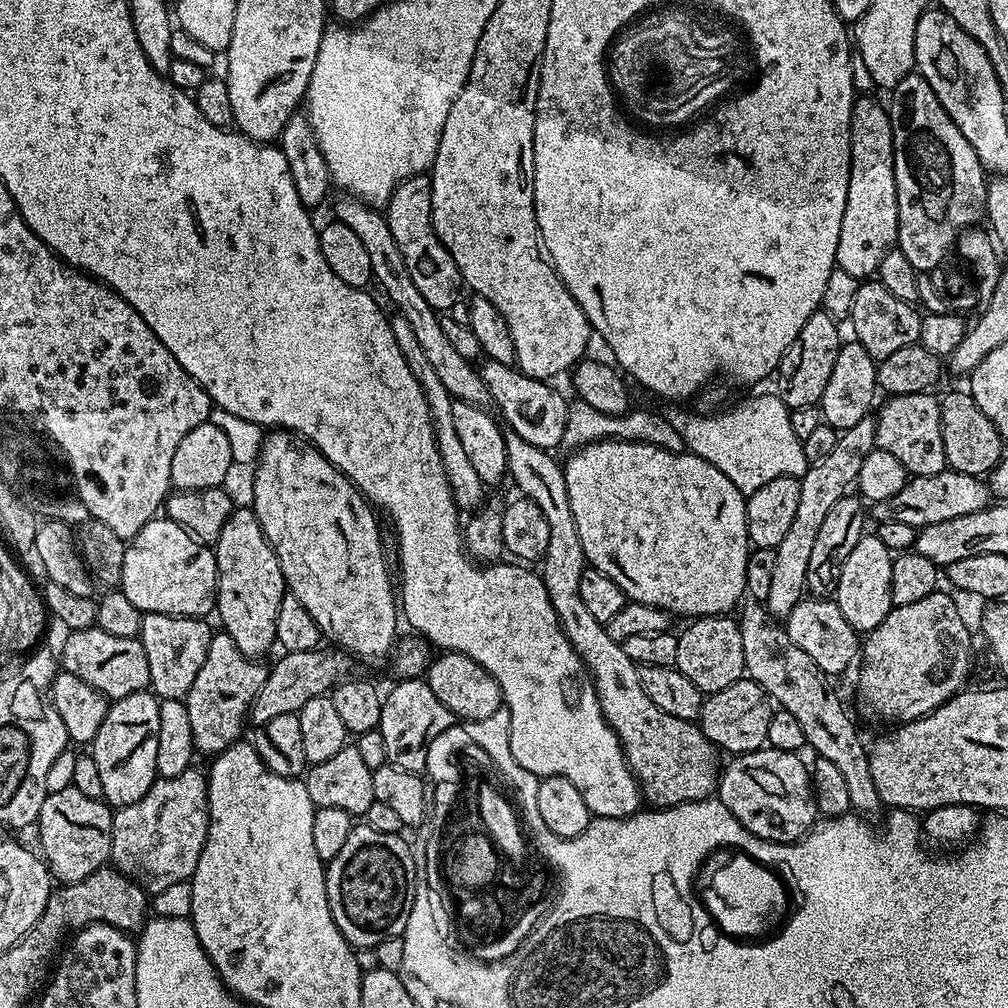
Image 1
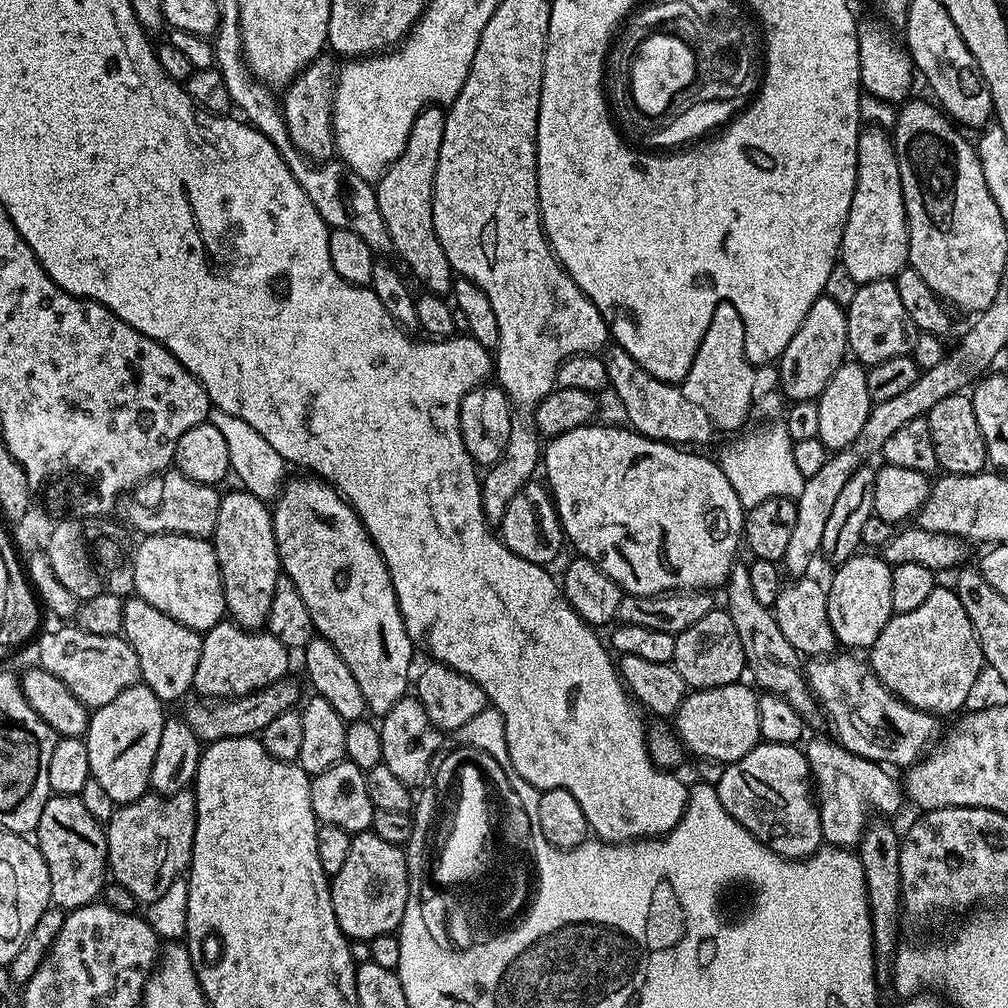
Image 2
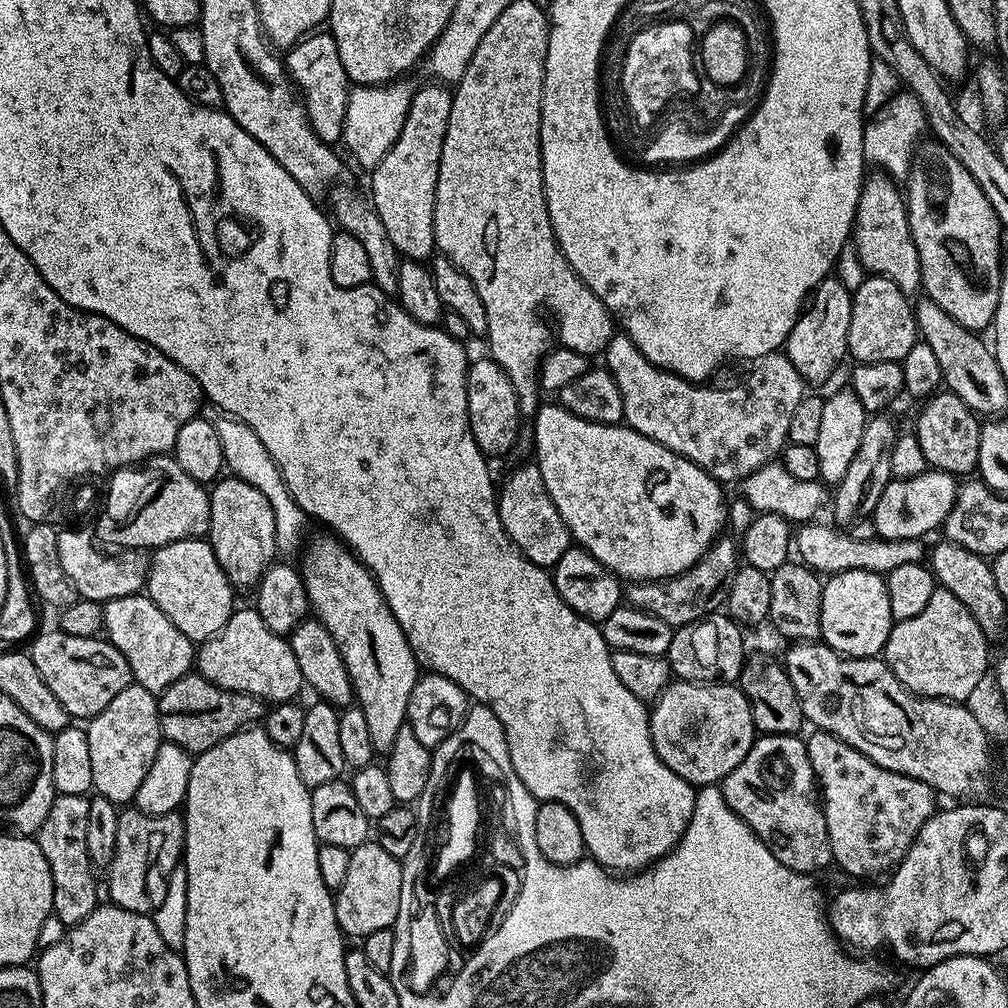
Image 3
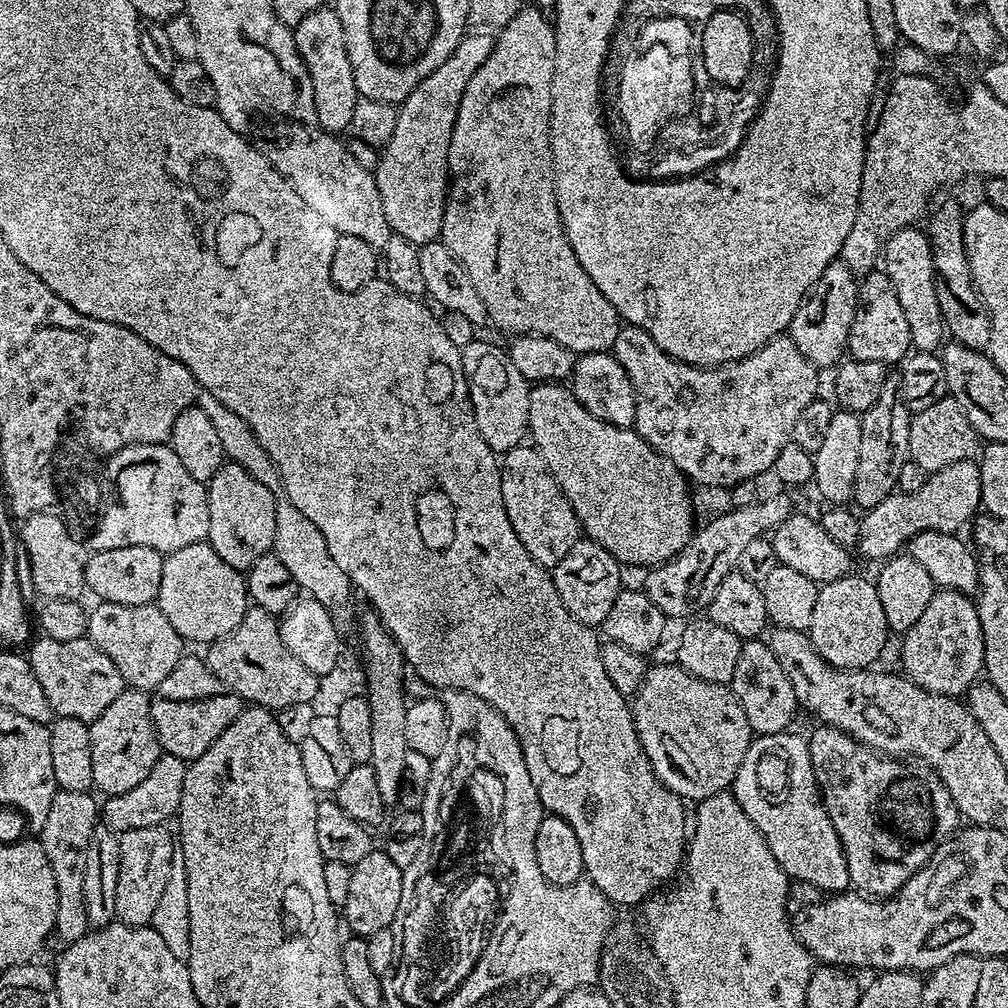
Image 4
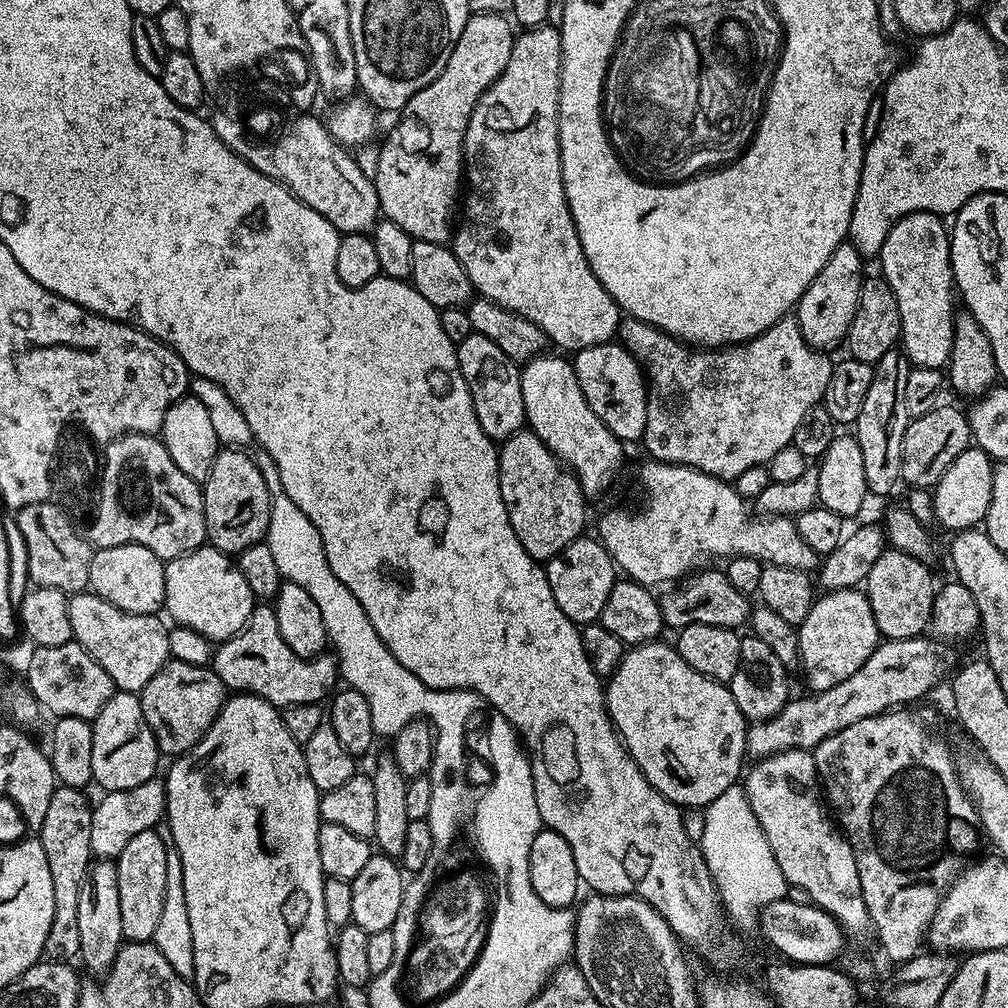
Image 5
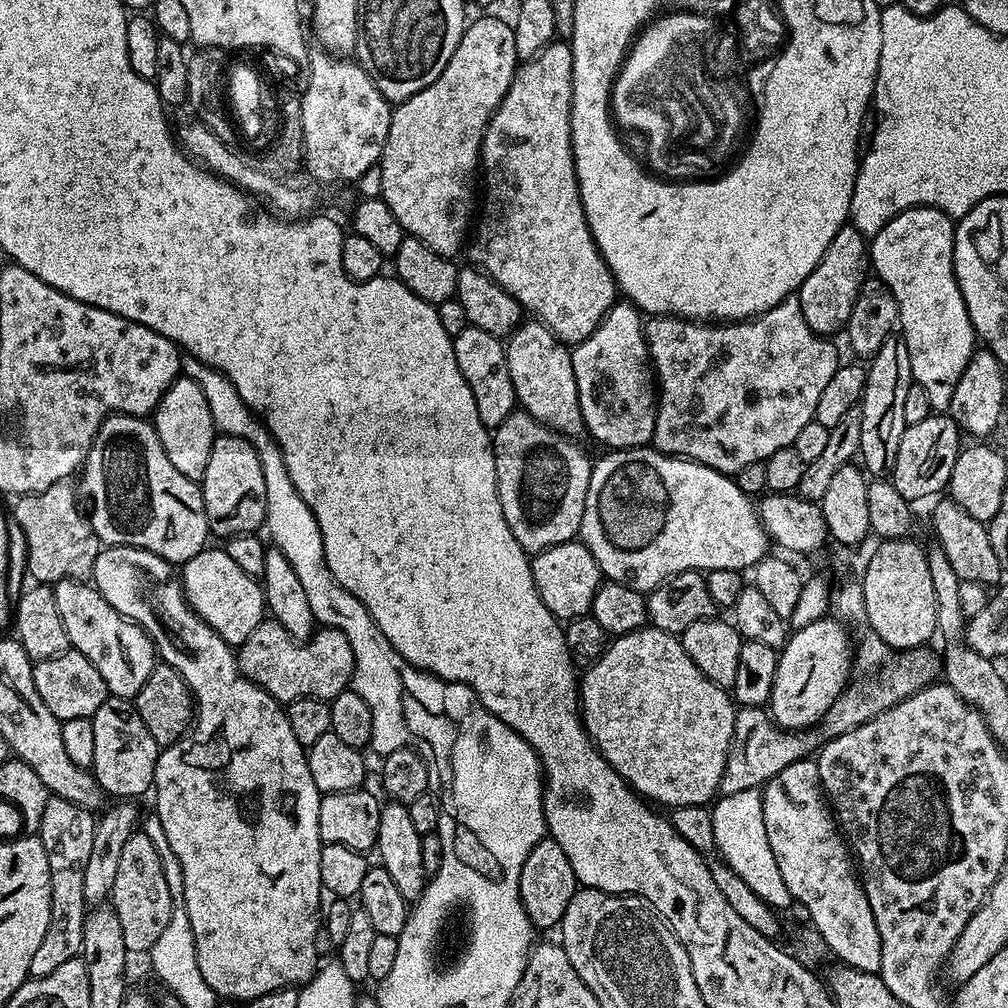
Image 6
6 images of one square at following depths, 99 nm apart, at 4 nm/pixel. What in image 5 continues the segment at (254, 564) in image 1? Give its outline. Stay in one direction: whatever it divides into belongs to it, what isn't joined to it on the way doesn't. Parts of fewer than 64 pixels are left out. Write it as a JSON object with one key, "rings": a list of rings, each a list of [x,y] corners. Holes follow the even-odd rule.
{"rings":[[[244,450],[216,453],[212,475],[203,481],[206,534],[211,547],[239,554],[243,548],[261,543],[268,534],[268,487],[251,455]]]}

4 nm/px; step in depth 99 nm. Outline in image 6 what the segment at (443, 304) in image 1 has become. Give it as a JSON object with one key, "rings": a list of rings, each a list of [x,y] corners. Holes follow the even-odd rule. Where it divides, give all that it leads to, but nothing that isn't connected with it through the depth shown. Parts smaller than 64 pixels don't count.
{"rings":[[[480,16],[465,27],[454,54],[450,54],[450,62],[446,62],[446,70],[442,70],[442,74],[438,74],[426,90],[418,90],[418,94],[395,105],[384,153],[380,156],[381,197],[386,206],[390,206],[390,214],[398,218],[405,233],[430,246],[434,254],[456,258],[469,239],[470,225],[474,220],[472,199],[478,196],[480,147],[484,131],[506,90],[510,90],[517,67],[512,24],[496,16]]]}

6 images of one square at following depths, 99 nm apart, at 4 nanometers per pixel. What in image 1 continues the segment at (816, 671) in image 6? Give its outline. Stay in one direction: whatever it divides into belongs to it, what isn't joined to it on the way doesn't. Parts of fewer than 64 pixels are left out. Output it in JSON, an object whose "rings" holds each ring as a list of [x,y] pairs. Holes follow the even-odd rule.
{"rings":[[[874,534],[860,537],[858,546],[850,550],[846,562],[842,565],[842,574],[838,578],[836,595],[834,597],[838,610],[842,610],[842,618],[850,622],[857,634],[872,632],[886,618],[886,614],[894,607],[890,594],[890,570],[894,554]]]}

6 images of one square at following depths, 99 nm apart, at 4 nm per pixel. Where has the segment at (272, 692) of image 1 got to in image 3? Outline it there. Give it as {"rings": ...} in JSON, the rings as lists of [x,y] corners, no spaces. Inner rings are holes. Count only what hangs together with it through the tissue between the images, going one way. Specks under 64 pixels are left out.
{"rings":[[[199,674],[178,678],[164,692],[159,693],[156,705],[160,711],[160,730],[163,739],[170,744],[182,746],[189,754],[199,754],[218,746],[235,732],[241,731],[266,715],[265,701],[245,692],[231,692]]]}

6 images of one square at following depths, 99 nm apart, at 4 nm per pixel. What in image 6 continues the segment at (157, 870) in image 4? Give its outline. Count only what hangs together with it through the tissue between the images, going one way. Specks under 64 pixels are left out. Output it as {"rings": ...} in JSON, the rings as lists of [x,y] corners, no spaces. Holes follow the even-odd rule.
{"rings":[[[143,830],[132,833],[132,837],[122,846],[122,858],[118,861],[118,875],[114,878],[110,908],[116,912],[122,926],[122,937],[128,954],[146,954],[158,942],[174,905],[170,902],[170,886],[166,886],[166,874],[162,874],[162,862],[154,842],[146,838]]]}

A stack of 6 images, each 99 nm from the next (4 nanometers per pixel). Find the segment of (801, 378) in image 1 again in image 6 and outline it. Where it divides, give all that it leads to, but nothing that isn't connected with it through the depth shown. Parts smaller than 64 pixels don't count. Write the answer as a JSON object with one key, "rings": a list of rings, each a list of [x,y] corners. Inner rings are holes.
{"rings":[[[851,222],[842,226],[838,234],[834,234],[834,242],[826,246],[826,254],[822,254],[822,262],[814,266],[810,278],[802,282],[799,290],[802,318],[806,318],[806,326],[820,336],[831,337],[847,325],[850,310],[854,310],[854,302],[858,298],[858,290],[864,285],[870,272],[870,244]]]}

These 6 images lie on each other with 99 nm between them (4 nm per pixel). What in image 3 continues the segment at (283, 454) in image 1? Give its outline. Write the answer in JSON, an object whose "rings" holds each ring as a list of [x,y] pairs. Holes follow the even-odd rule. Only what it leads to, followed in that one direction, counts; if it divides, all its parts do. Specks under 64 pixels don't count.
{"rings":[[[324,534],[320,544],[309,546],[308,553],[304,556],[304,564],[302,563],[302,575],[311,611],[315,619],[320,620],[324,629],[334,638],[348,668],[355,703],[362,710],[362,714],[366,714],[370,742],[374,742],[377,753],[387,754],[394,746],[394,738],[398,738],[398,730],[406,727],[410,690],[414,690],[418,679],[416,656],[408,644],[406,634],[402,634],[402,626],[398,626],[371,570],[335,535]]]}

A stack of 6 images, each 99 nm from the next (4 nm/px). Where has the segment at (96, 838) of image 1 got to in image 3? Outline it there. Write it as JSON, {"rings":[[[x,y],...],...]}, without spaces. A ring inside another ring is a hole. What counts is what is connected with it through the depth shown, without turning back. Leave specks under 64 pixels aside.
{"rings":[[[57,795],[50,806],[50,814],[46,814],[46,822],[42,822],[40,831],[34,836],[50,866],[54,882],[52,911],[55,919],[60,919],[64,926],[82,922],[98,907],[96,872],[86,846],[86,818],[90,809],[88,801],[88,796]]]}

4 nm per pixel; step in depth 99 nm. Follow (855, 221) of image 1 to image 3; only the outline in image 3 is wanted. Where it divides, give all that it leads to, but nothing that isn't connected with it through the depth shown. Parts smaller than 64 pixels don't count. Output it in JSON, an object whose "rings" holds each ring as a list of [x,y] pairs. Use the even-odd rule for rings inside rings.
{"rings":[[[869,175],[864,185],[860,187],[860,197],[856,207],[854,247],[860,259],[860,265],[863,266],[865,273],[890,278],[906,294],[919,293],[922,288],[920,263],[918,250],[911,240],[905,197],[901,189],[899,192],[896,189],[899,187],[887,175],[872,175]]]}

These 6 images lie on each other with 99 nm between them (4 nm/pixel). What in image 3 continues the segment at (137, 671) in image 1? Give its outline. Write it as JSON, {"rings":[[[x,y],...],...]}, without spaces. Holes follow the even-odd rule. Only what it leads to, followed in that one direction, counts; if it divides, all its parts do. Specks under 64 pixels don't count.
{"rings":[[[59,630],[42,632],[31,641],[33,644],[32,648],[30,647],[30,655],[34,666],[38,666],[38,674],[42,674],[42,682],[50,686],[54,698],[62,702],[62,710],[66,710],[69,717],[76,719],[77,716],[80,722],[91,720],[93,716],[106,710],[106,706],[110,706],[110,702],[114,702],[115,696],[122,694],[122,690],[126,690],[128,684],[133,683],[132,671],[126,658],[122,658],[122,650],[115,648],[108,639],[101,638],[99,635],[75,636]]]}

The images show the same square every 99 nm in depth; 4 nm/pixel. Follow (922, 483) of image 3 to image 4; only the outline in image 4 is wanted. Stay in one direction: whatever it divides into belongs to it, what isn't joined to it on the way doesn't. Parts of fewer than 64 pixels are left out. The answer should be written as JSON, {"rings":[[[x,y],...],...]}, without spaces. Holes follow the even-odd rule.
{"rings":[[[975,459],[954,462],[954,466],[946,466],[942,470],[931,473],[925,479],[922,490],[913,492],[895,491],[892,495],[878,502],[878,506],[867,509],[860,521],[860,542],[858,552],[861,552],[868,560],[883,562],[899,553],[918,534],[926,530],[938,530],[939,532],[959,533],[964,523],[971,521],[981,511],[980,495],[982,494],[982,478],[980,477],[980,465]]]}

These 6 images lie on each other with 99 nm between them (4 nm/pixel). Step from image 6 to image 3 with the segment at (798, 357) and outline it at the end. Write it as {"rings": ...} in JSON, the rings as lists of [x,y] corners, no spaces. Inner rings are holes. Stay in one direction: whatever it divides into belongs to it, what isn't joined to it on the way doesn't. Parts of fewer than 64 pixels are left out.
{"rings":[[[613,334],[602,353],[603,367],[618,382],[618,394],[622,394],[623,423],[638,434],[658,442],[677,452],[682,458],[694,462],[706,474],[721,482],[736,480],[743,482],[758,471],[764,464],[771,464],[781,455],[788,443],[790,417],[798,402],[806,395],[806,382],[794,370],[794,362],[783,351],[771,352],[758,361],[757,372],[752,372],[741,384],[732,384],[729,388],[704,388],[703,383],[683,380],[664,368],[654,366],[638,346],[623,334]]]}

